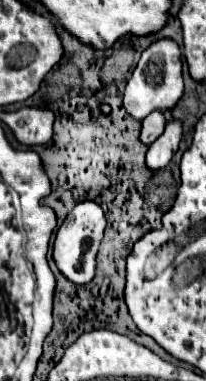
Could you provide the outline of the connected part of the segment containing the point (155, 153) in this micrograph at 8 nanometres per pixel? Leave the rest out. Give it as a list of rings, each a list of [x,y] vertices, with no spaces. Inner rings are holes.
[[[171,119],[165,125],[165,131],[149,145],[147,167],[153,169],[153,171],[163,169],[171,161],[173,153],[177,151],[181,137],[183,137],[183,121],[181,119]]]

